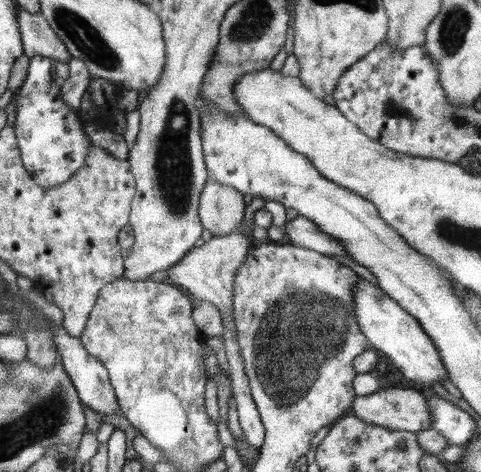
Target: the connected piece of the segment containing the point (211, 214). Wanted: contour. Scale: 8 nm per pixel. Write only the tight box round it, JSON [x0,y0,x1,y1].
[198,177,246,236]

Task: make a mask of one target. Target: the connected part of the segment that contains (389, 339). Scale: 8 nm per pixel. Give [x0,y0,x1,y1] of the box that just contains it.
[354,276,449,387]

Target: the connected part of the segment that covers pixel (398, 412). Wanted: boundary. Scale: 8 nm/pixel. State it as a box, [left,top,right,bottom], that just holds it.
[352,387,432,433]

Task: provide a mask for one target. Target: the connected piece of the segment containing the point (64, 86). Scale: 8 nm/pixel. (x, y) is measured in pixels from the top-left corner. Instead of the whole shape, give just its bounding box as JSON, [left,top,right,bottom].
[60,57,91,112]

